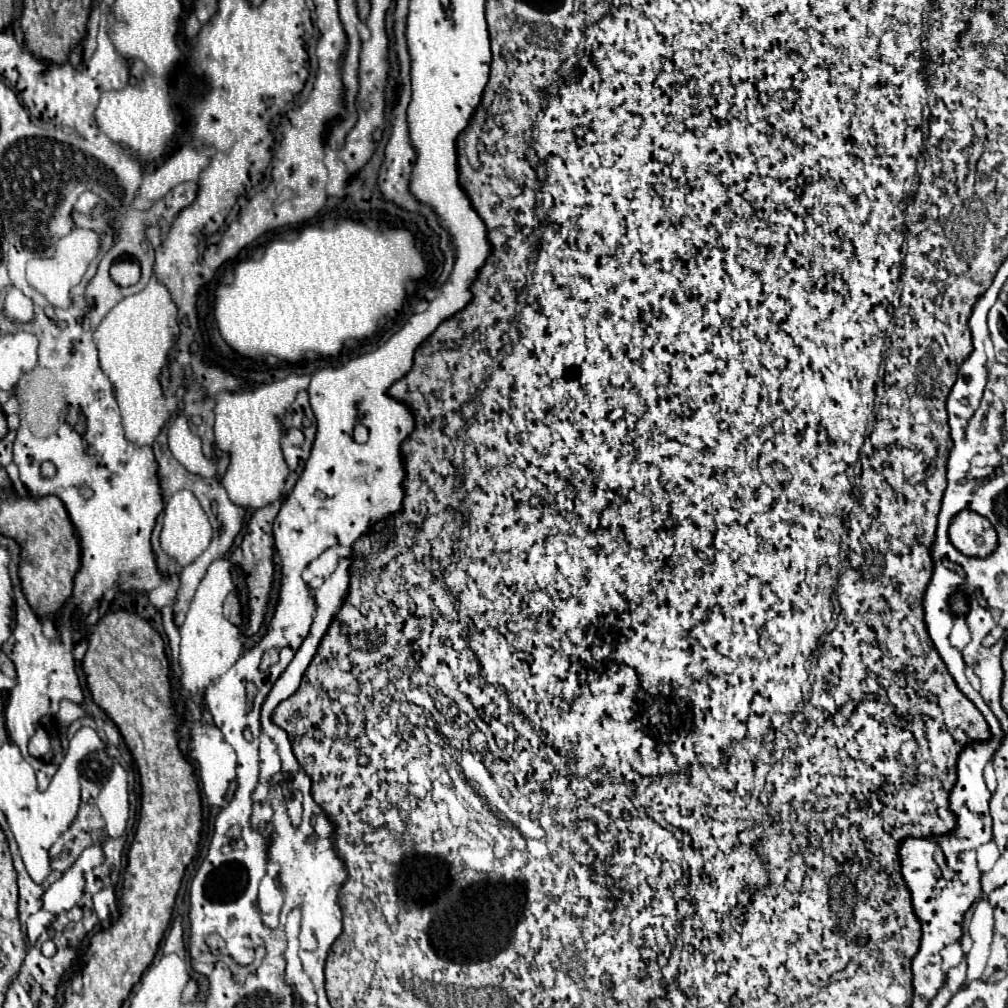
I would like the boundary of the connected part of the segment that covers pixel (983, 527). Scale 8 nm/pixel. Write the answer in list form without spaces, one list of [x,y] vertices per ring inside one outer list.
[[[963,510],[953,518],[953,526],[949,526],[949,540],[953,546],[971,558],[985,558],[997,548],[997,532],[991,522],[971,510]]]

